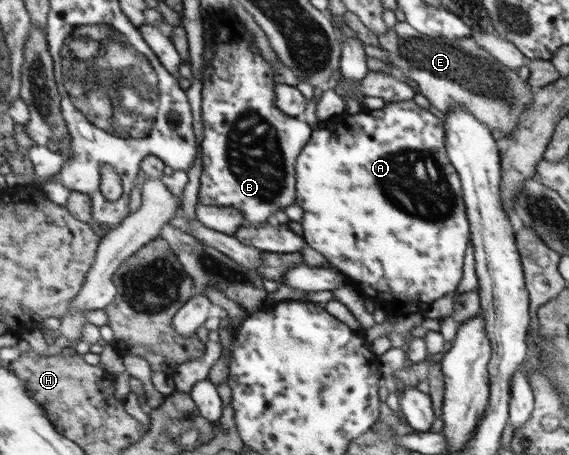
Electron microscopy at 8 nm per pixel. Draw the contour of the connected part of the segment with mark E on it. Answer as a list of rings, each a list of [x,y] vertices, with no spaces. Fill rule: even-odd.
[[[398,21],[386,33],[378,35],[378,46],[368,44],[364,46],[364,50],[370,58],[388,60],[401,78],[410,78],[410,80],[417,82],[417,92],[425,96],[429,103],[438,110],[448,113],[454,105],[464,105],[491,132],[494,129],[499,129],[506,136],[515,130],[518,121],[520,121],[520,113],[530,105],[532,95],[534,95],[535,88],[530,86],[528,80],[519,76],[518,70],[510,70],[508,66],[498,62],[492,54],[488,54],[488,51],[484,50],[482,46],[478,46],[472,36],[466,36],[460,40],[445,41],[422,34],[408,23]]]

